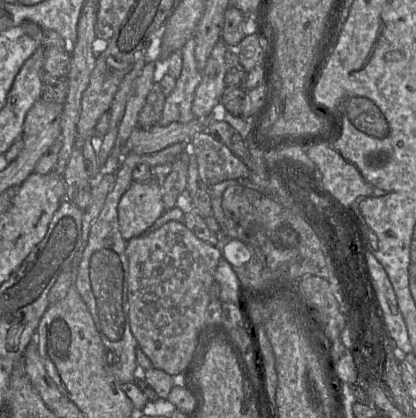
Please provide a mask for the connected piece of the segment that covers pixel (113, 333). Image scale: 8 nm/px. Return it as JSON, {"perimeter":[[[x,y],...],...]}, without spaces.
{"perimeter":[[[176,143],[159,152],[138,155],[133,152],[123,156],[122,163],[116,172],[116,180],[108,193],[103,208],[91,226],[88,244],[78,269],[76,287],[95,323],[105,351],[113,352],[119,358],[118,363],[107,365],[106,371],[120,383],[134,382],[137,367],[135,350],[138,346],[130,328],[128,306],[129,264],[125,253],[126,243],[119,230],[118,204],[123,194],[130,188],[132,172],[139,164],[150,168],[172,164],[185,151],[189,151],[189,143]]]}

